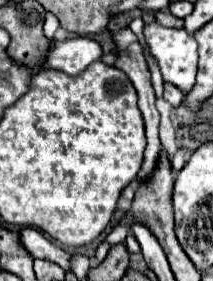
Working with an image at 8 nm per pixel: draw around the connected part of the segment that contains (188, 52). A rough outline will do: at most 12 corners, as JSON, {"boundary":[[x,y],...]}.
{"boundary":[[143,26],[163,82],[195,86],[197,42],[185,28]]}

